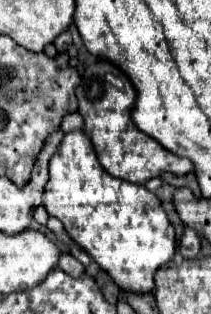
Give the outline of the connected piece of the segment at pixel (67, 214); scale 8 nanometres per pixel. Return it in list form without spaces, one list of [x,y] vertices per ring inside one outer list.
[[[72,130],[60,142],[50,160],[42,205],[50,216],[60,218],[70,238],[82,246],[122,290],[152,292],[156,270],[168,264],[176,252],[174,226],[158,196],[140,184],[110,176],[100,166],[84,130]]]

